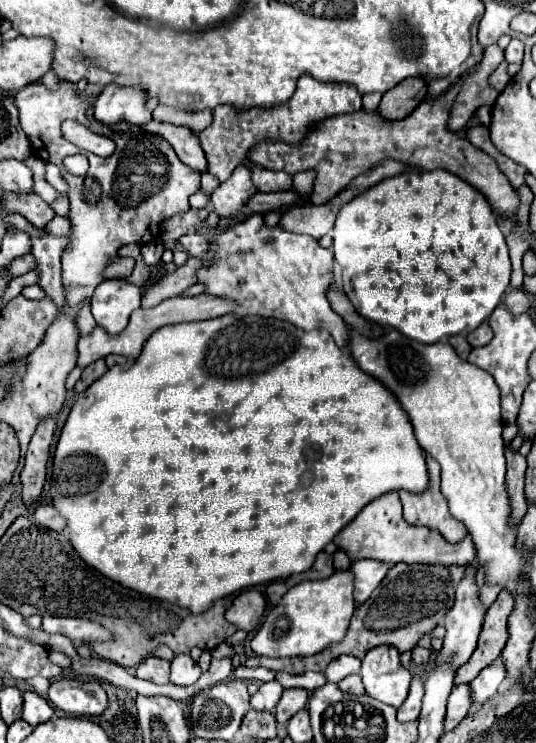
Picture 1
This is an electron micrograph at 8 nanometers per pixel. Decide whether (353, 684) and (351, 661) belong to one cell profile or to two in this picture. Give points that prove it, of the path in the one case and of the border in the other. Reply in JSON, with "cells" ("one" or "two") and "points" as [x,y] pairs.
{"cells":"two","points":[[337,683],[340,682],[340,680],[346,678],[346,676],[349,676],[350,674],[359,674]]}

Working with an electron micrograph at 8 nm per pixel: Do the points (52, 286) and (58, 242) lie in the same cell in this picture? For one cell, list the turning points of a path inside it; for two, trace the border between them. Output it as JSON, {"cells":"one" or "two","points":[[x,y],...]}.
{"cells":"one","points":[[53,285],[56,263]]}

